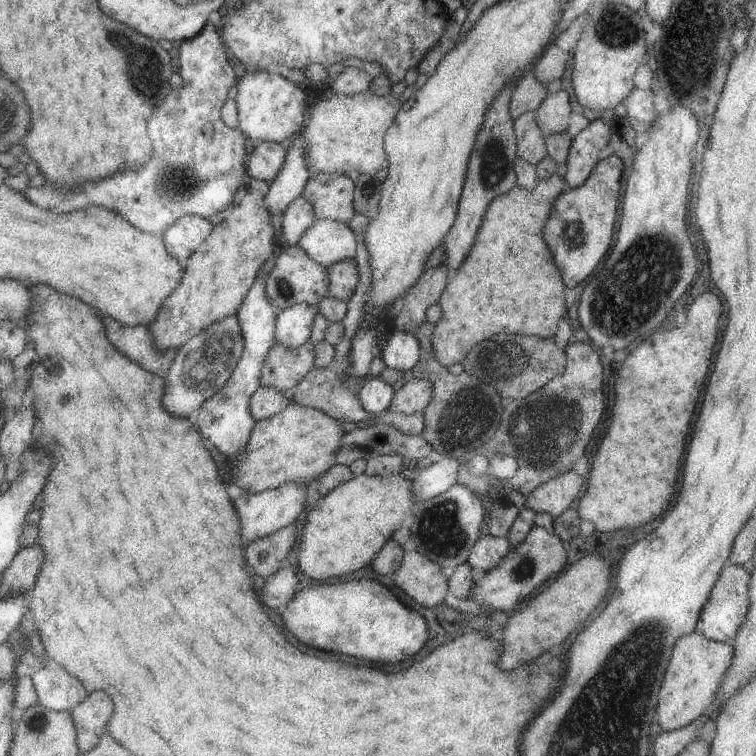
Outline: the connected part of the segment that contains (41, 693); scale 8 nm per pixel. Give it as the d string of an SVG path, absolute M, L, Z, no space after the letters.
M57 664L35 670L35 674L31 676L31 684L37 694L37 704L47 710L71 712L71 708L85 698L85 690L79 680Z

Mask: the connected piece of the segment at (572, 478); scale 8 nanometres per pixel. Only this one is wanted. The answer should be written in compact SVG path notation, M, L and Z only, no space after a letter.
M573 470L559 472L535 486L525 498L525 510L557 518L577 498L583 478Z

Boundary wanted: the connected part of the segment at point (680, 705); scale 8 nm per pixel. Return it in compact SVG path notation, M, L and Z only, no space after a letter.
M695 630L691 634L681 636L679 640L675 640L663 680L661 680L657 708L653 714L653 724L661 732L679 730L709 710L709 704L719 686L719 680L731 660L731 650L733 648L729 642L721 644L721 642L709 640L701 634L697 634Z

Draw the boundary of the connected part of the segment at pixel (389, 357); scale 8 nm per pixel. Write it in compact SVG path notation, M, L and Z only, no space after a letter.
M393 330L393 334L389 336L389 340L383 344L379 358L383 360L385 368L389 370L397 370L397 372L405 372L409 368L413 368L419 360L419 342L415 340L415 336L407 330Z

